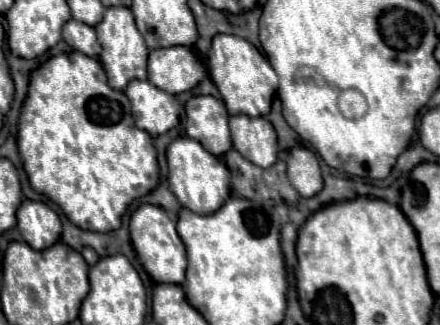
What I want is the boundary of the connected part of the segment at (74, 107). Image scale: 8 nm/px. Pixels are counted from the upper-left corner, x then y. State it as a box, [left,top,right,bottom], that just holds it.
[17,51,159,233]

